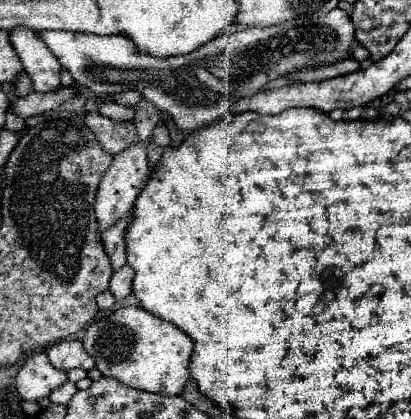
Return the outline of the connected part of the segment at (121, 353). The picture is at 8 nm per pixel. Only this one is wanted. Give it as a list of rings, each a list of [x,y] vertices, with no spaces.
[[[142,306],[118,308],[108,318],[90,324],[82,342],[86,352],[96,360],[96,368],[104,376],[116,378],[130,388],[178,396],[190,380],[190,336],[186,336],[174,324],[152,316]]]

